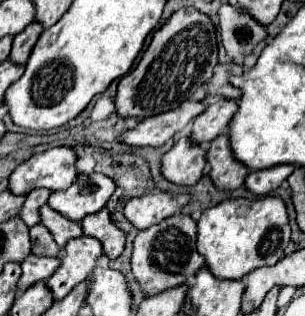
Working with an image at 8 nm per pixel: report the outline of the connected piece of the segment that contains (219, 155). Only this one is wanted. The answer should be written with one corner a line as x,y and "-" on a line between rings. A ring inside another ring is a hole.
222,134
214,138
206,150
206,162
208,162
208,176
216,190
236,190
244,184
244,178
248,170
234,160
230,154
230,142
228,136

